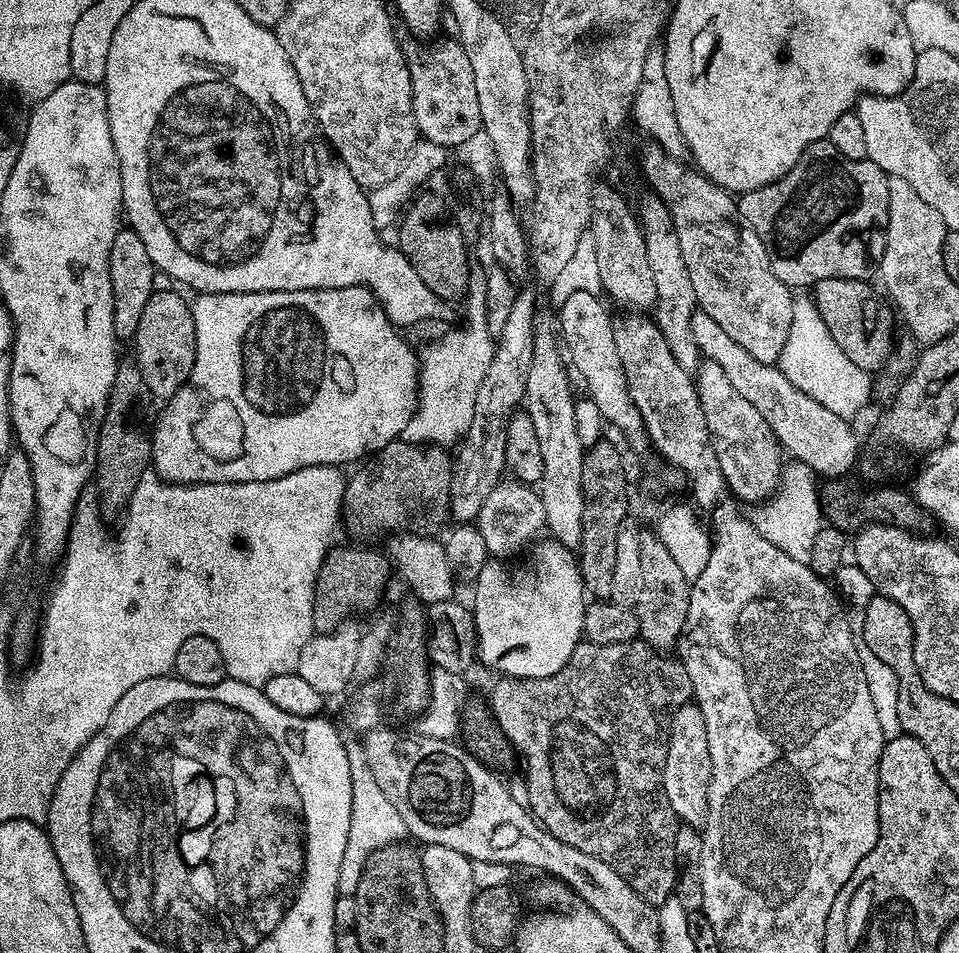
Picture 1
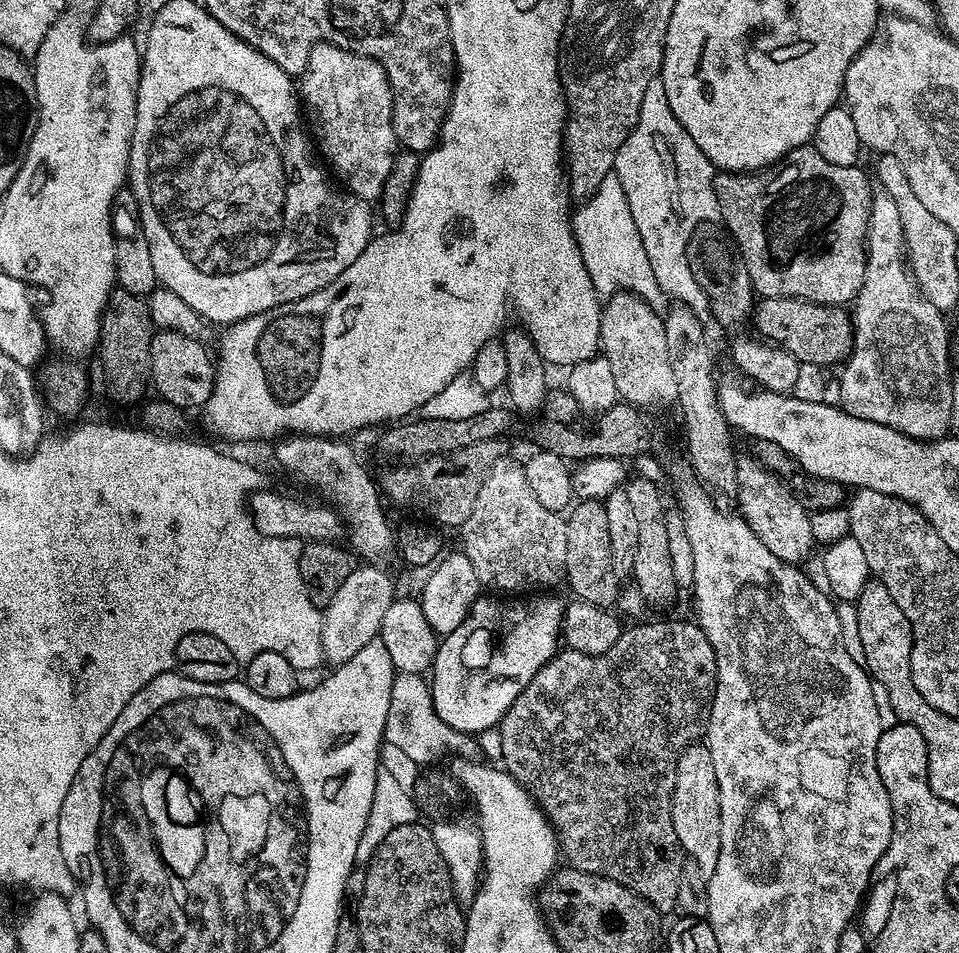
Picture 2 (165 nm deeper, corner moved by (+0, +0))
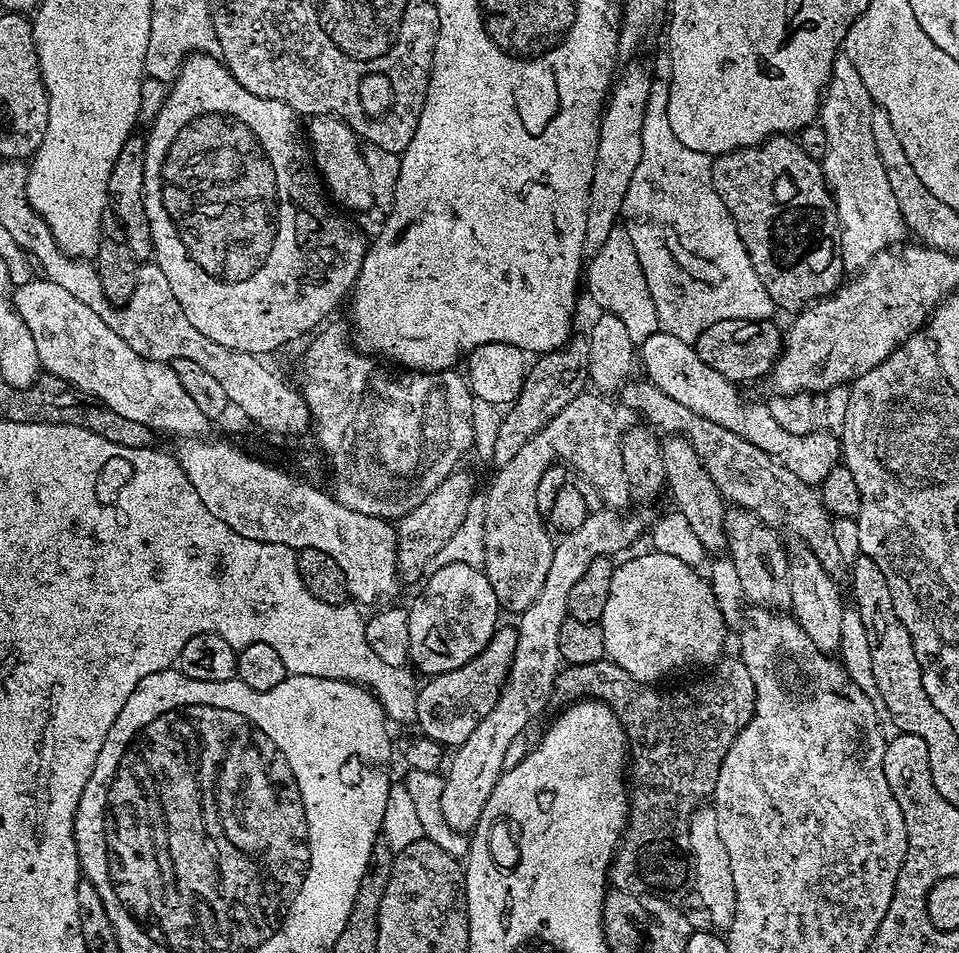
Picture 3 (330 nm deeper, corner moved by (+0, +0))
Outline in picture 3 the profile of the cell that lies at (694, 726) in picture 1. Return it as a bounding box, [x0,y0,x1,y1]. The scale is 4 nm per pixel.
[686,806,736,930]

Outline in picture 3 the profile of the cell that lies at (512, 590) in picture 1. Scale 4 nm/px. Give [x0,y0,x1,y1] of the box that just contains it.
[414,627,515,746]

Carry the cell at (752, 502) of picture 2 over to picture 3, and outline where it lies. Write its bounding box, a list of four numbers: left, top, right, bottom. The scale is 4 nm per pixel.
[788,550,843,654]

